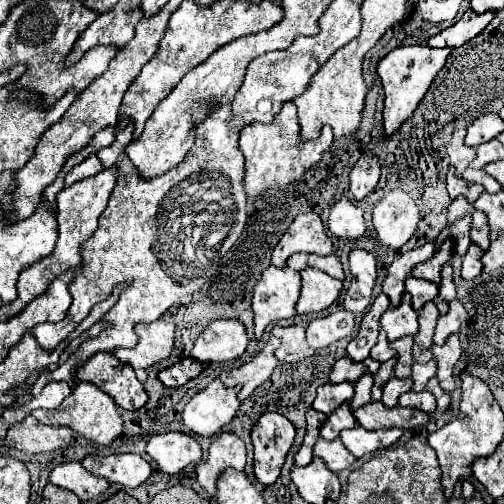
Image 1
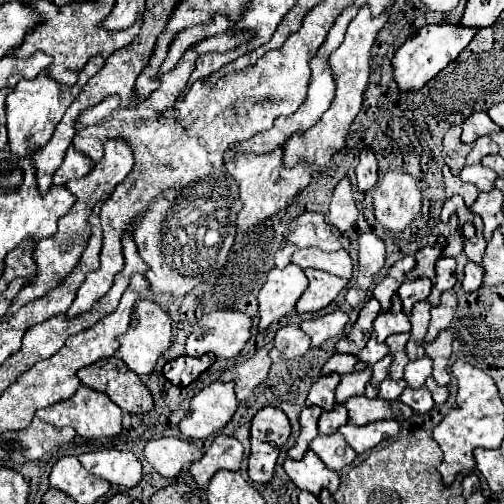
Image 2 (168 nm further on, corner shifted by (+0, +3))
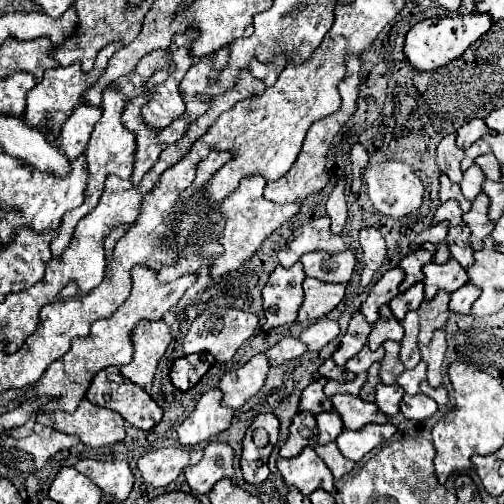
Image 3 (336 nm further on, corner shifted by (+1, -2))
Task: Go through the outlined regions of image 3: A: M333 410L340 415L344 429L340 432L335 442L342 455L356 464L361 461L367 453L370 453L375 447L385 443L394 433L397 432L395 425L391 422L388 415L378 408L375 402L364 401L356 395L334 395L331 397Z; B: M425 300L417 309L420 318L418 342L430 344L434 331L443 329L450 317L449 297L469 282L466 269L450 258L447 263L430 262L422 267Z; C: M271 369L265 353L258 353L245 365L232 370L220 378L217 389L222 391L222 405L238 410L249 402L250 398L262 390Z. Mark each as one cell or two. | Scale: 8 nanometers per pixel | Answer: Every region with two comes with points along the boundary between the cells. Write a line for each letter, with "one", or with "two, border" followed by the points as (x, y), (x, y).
A: two, border (390, 422), (370, 422), (357, 429), (344, 428)
B: two, border (449, 294), (441, 289), (432, 298), (425, 300)
C: one

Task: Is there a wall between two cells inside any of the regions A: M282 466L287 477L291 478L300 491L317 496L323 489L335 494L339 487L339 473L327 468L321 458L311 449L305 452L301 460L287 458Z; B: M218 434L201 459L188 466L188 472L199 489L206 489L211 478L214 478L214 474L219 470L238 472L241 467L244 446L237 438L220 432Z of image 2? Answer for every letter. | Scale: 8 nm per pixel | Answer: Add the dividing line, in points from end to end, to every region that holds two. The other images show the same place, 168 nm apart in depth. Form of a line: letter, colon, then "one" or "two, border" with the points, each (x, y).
A: one
B: one

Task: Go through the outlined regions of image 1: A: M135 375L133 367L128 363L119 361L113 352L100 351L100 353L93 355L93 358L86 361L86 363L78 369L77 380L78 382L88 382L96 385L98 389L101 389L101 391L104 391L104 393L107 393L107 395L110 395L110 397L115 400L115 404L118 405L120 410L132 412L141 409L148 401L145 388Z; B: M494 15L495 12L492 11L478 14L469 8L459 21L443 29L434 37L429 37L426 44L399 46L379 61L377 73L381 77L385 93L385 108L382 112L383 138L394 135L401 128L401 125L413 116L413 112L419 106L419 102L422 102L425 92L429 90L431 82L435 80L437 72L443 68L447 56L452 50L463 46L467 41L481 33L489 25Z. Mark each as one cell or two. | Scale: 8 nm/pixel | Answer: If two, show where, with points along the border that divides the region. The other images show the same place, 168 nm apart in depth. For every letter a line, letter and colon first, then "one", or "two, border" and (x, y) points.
A: one
B: two, border (425, 44), (433, 47), (450, 47), (452, 49)

